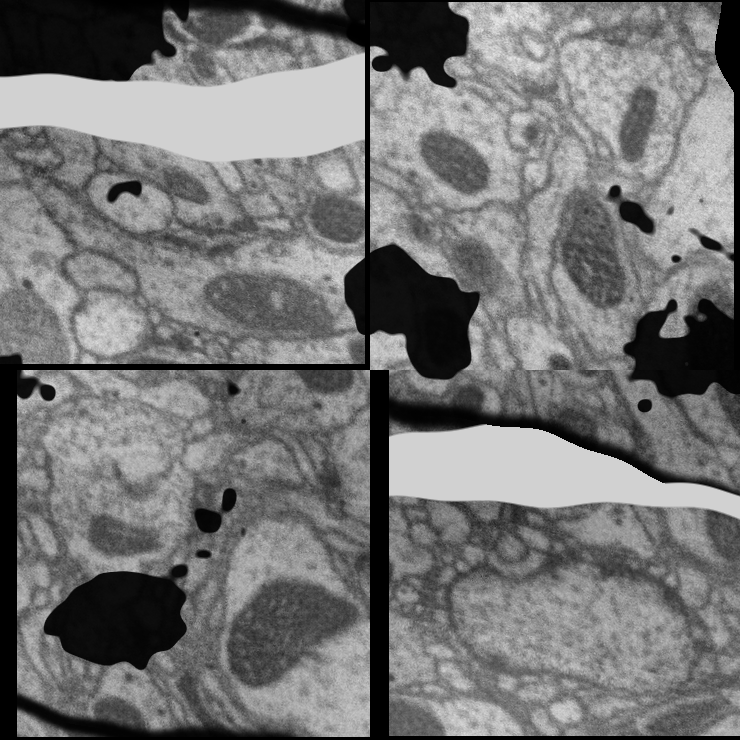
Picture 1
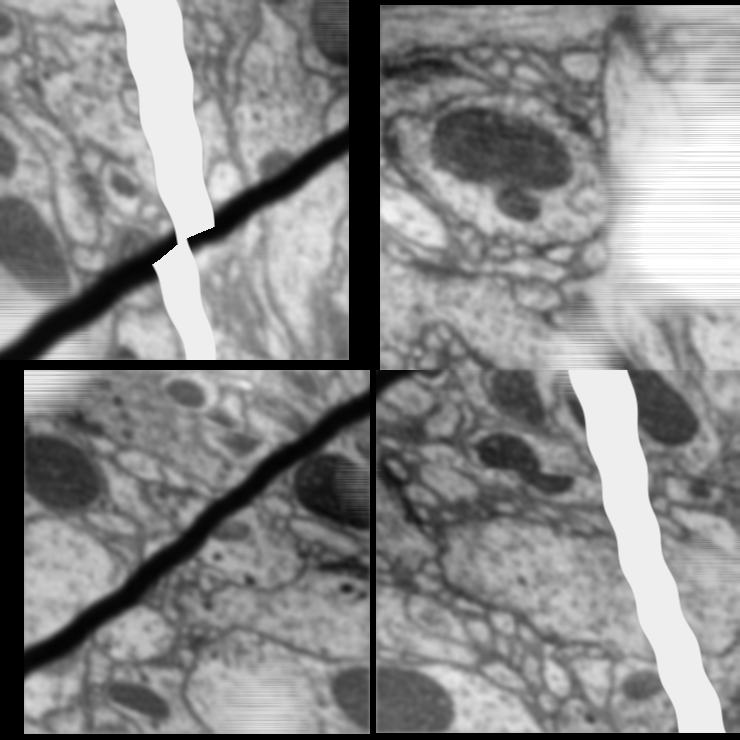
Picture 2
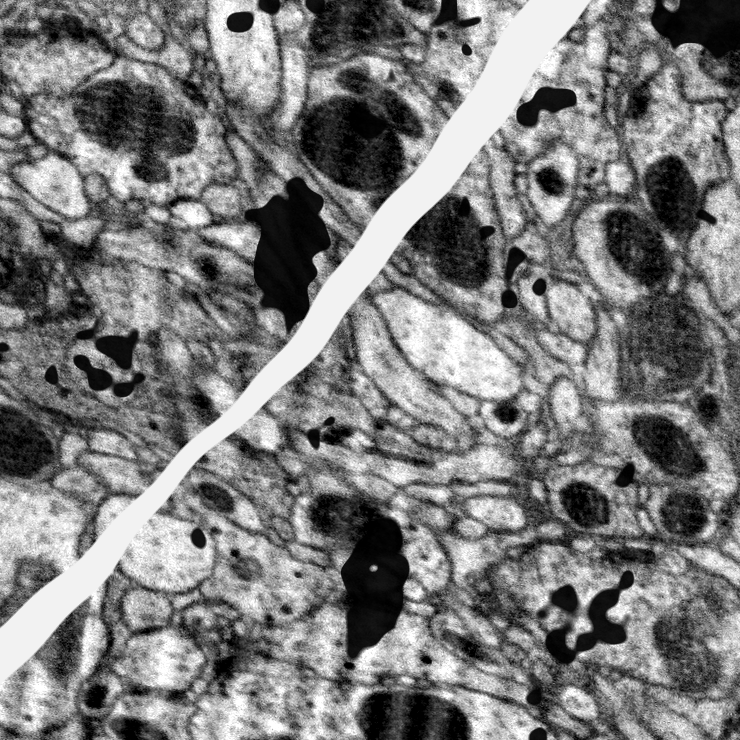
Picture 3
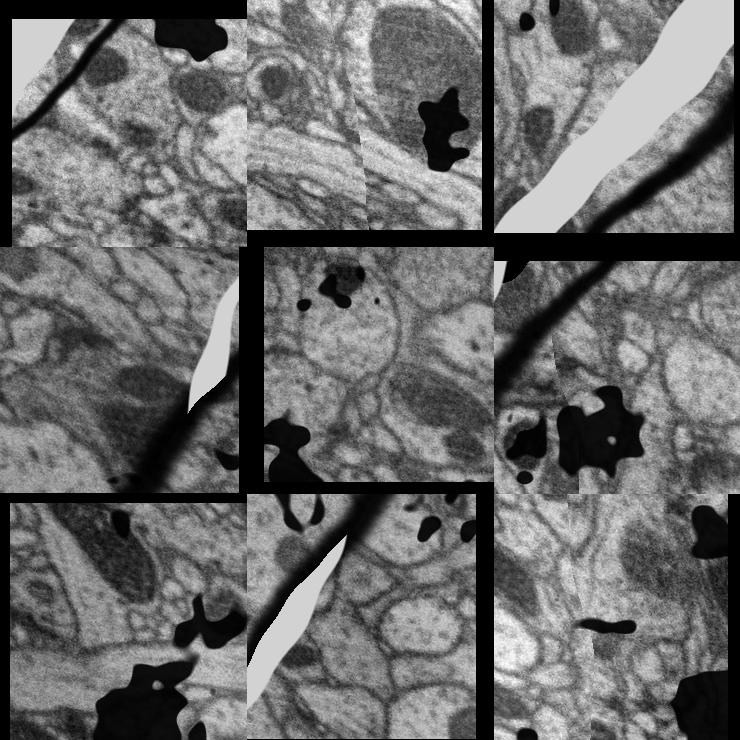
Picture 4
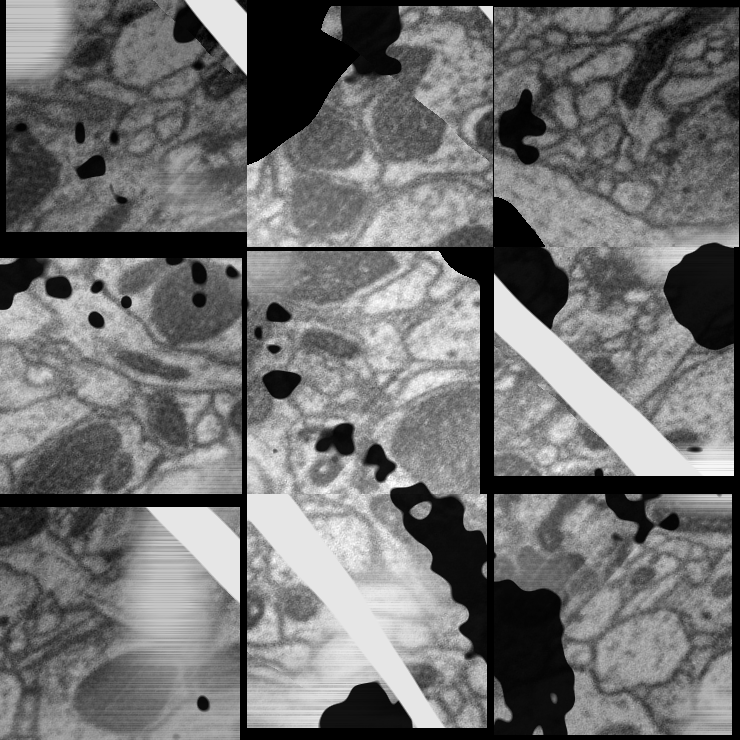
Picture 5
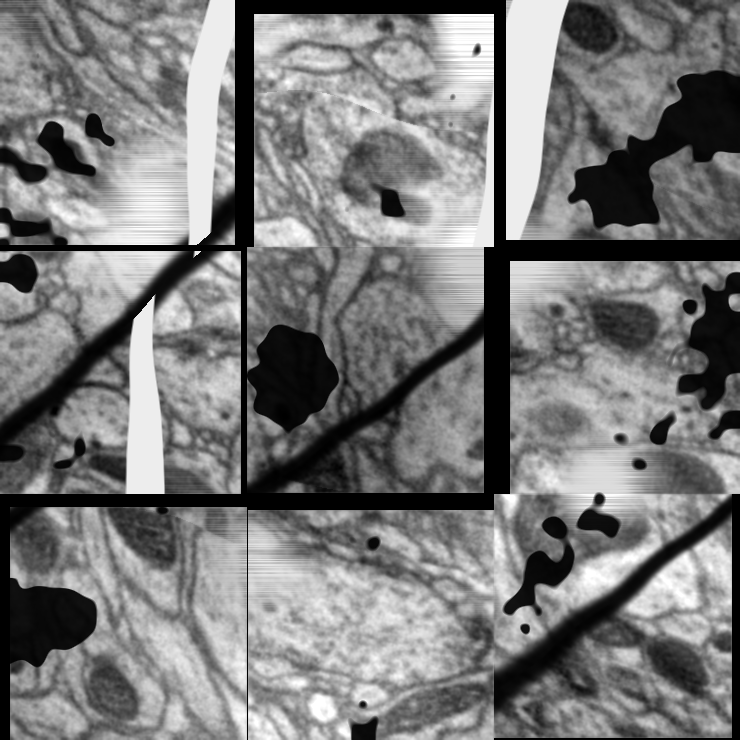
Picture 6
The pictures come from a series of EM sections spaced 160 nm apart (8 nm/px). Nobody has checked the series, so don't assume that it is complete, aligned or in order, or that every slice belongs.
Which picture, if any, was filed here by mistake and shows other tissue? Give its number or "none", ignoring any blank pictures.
none

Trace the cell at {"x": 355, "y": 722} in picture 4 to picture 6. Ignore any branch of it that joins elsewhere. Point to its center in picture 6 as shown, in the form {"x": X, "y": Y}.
{"x": 195, "y": 482}

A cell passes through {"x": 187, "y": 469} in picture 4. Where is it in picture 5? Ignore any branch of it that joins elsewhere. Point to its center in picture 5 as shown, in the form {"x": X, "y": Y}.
{"x": 593, "y": 618}

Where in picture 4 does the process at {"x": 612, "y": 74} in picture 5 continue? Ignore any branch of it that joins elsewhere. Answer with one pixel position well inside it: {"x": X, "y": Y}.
{"x": 149, "y": 274}

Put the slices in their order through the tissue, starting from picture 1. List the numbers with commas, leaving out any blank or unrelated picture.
1, 6, 2, 3, 5, 4

